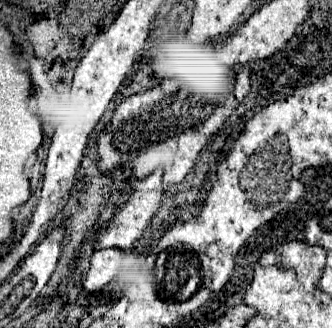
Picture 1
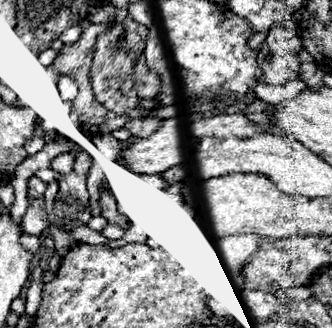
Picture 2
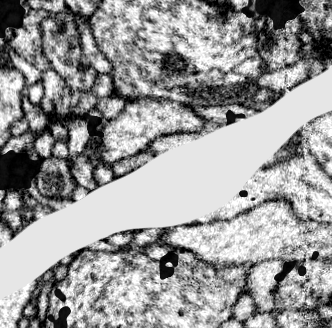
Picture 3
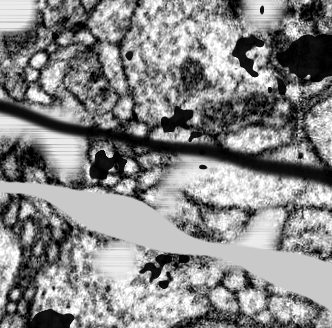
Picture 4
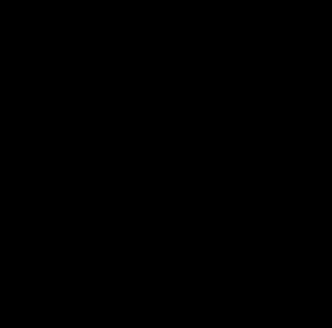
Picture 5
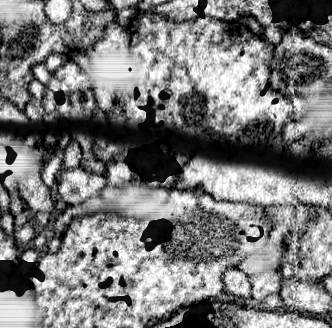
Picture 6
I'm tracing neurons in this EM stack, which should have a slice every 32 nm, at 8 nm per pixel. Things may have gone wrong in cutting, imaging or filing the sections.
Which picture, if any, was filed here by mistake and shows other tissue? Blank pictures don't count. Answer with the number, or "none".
1

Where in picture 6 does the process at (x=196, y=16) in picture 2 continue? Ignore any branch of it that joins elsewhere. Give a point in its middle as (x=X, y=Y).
(x=205, y=88)

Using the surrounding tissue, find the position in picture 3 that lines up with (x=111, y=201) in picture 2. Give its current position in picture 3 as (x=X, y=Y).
(x=87, y=174)

